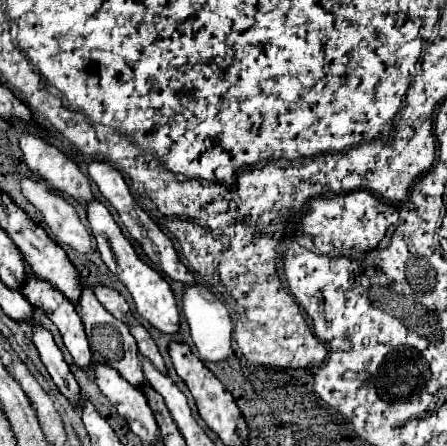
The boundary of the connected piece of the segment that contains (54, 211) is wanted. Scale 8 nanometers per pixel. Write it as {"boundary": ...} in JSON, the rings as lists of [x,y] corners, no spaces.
{"boundary":[[[21,177],[21,191],[43,213],[53,241],[63,239],[63,245],[69,245],[73,251],[83,255],[91,251],[91,235],[79,221],[77,211],[69,201],[49,191],[45,183],[37,183],[27,177]]]}

